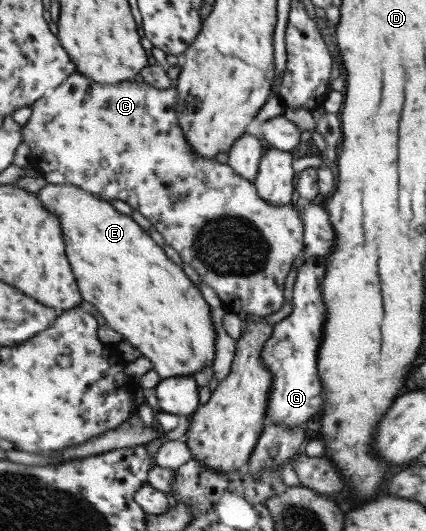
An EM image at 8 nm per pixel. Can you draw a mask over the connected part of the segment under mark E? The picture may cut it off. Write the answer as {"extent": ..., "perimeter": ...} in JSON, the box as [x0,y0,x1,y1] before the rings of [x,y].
{"extent":[38,184,217,379],"perimeter":[[[47,184],[47,187],[42,188],[38,193],[39,198],[43,201],[51,212],[54,212],[62,220],[62,229],[65,240],[67,242],[67,256],[75,268],[75,276],[79,276],[79,286],[83,292],[83,298],[87,302],[93,302],[94,312],[97,313],[102,319],[103,323],[108,325],[111,329],[116,330],[122,334],[129,343],[137,348],[141,355],[147,357],[152,364],[152,369],[159,373],[163,379],[168,379],[177,376],[194,376],[196,372],[207,368],[207,366],[214,366],[217,344],[217,329],[213,324],[212,306],[205,300],[200,288],[195,288],[195,284],[191,282],[191,278],[185,274],[185,270],[175,264],[171,260],[163,247],[159,247],[155,240],[149,237],[147,231],[142,228],[138,221],[133,220],[131,215],[119,212],[110,201],[103,199],[99,195],[88,192],[86,189],[79,188],[71,184]]]}

